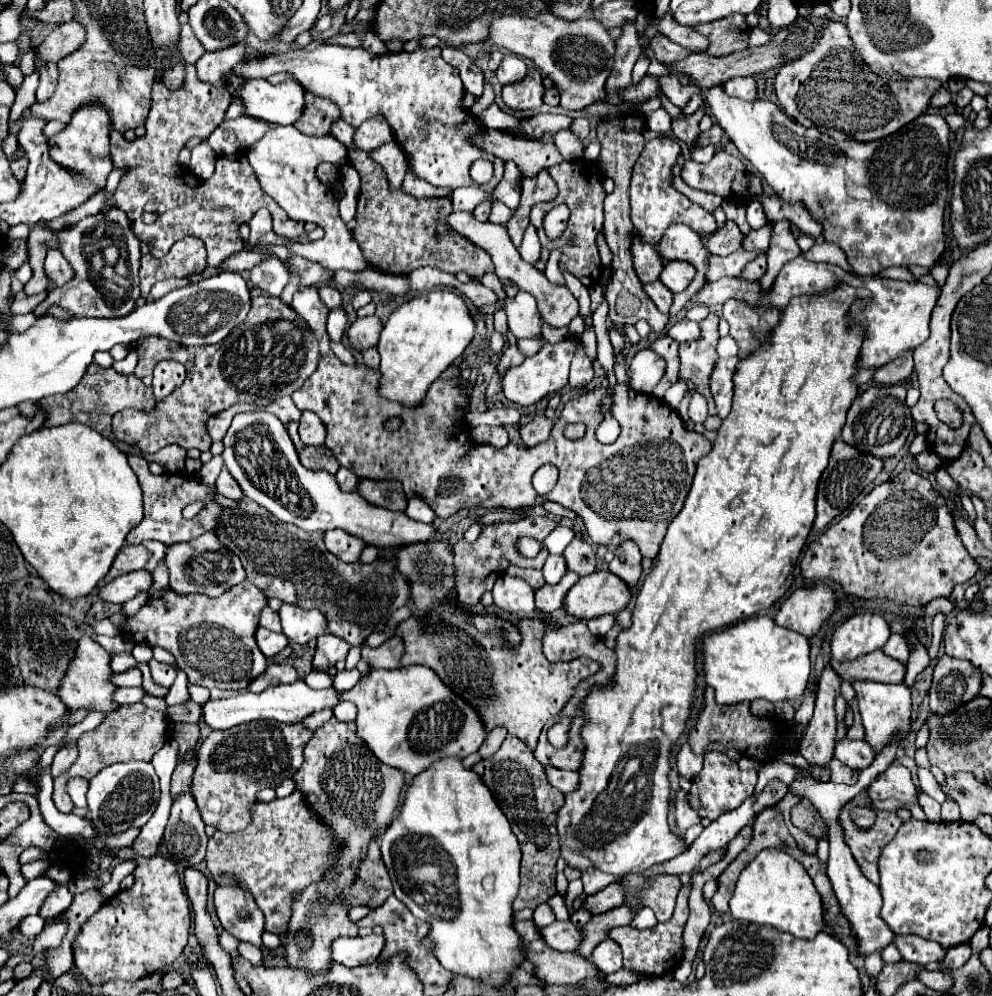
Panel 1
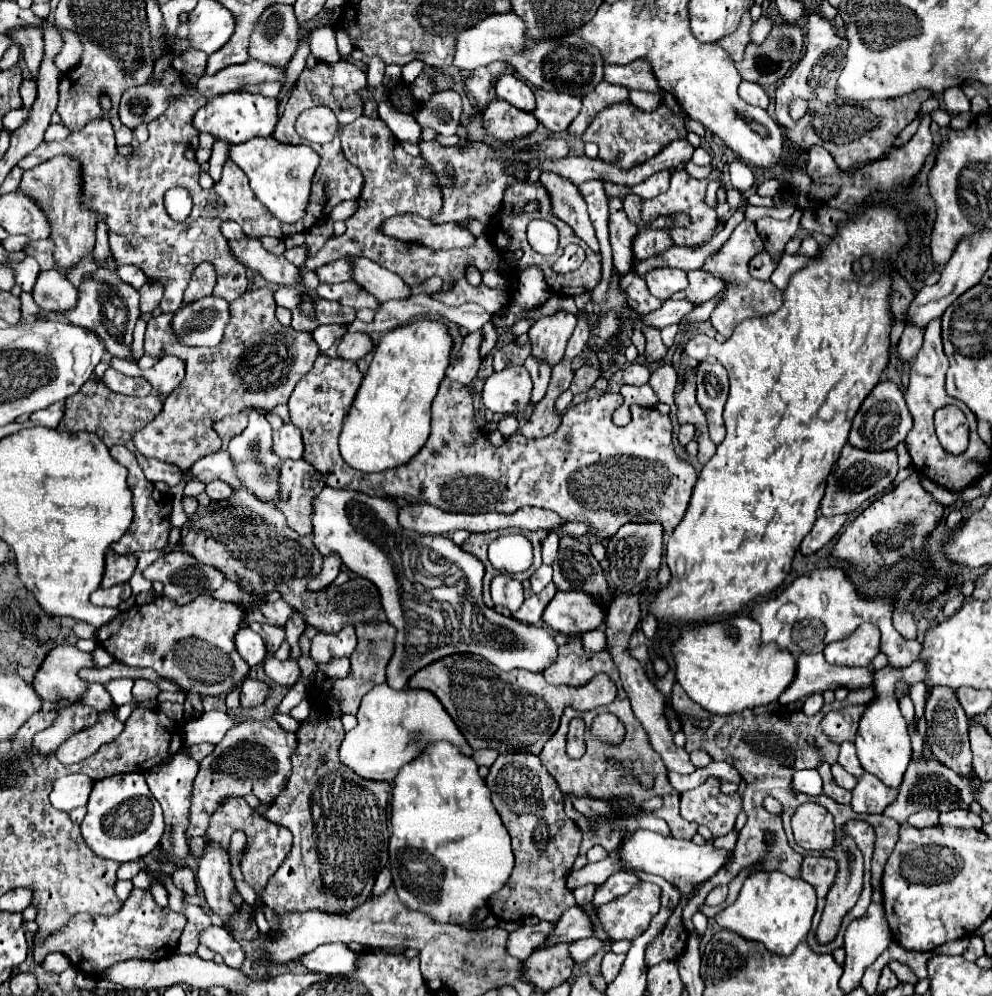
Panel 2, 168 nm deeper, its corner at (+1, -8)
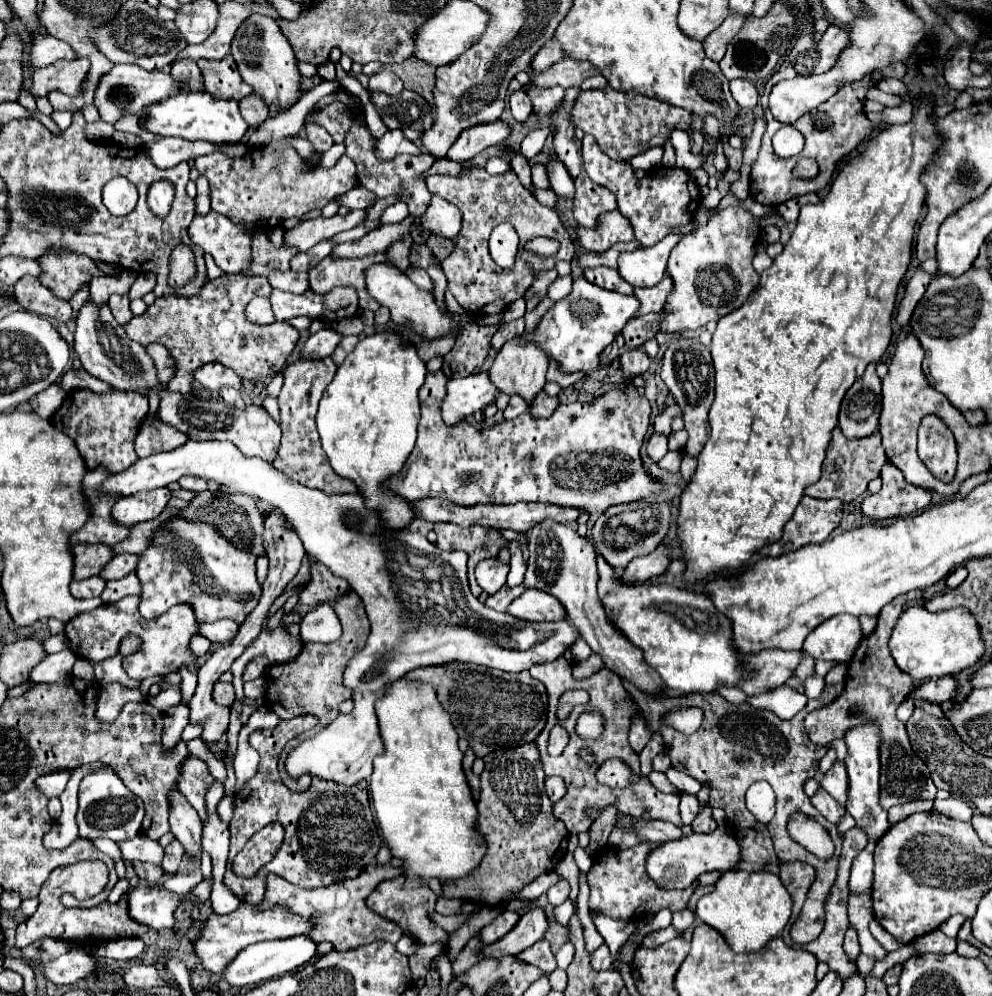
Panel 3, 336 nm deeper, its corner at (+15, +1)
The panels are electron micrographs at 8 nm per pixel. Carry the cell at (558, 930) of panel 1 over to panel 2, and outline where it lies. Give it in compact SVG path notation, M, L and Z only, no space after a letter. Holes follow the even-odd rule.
M540 922L536 926L520 926L510 934L510 954L526 960L534 950L544 946L554 932L556 924Z

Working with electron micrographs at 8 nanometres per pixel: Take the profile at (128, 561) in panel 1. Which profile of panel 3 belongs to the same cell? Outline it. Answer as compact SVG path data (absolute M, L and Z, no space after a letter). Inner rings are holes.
M76 543L70 547L74 555L74 579L88 579L98 575L100 569L112 559L112 549L108 545L88 545Z

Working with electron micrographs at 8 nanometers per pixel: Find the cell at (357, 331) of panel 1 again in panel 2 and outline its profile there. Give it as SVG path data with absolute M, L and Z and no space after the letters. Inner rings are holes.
M356 332L356 334L344 334L344 338L338 344L338 356L344 360L360 360L362 356L370 354L374 350L374 342L368 334Z

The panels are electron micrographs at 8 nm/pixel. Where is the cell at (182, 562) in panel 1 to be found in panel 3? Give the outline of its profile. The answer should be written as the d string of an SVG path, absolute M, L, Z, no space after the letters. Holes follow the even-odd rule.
M128 553L114 555L110 559L110 563L102 569L100 576L107 581L119 580L122 577L126 577L128 573L132 573L132 569L136 569L136 557L138 555L128 555Z

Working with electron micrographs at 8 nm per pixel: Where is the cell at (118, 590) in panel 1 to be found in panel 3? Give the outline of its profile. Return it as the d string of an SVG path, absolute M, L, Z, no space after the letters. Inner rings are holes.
M88 577L84 581L72 581L70 583L70 593L76 599L90 599L90 597L98 597L104 589L106 581L102 577Z

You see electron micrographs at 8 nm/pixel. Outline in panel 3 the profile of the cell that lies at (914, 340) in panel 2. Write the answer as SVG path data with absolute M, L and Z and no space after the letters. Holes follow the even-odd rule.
M918 269L918 271L914 273L914 277L910 279L910 283L906 285L904 299L902 299L900 307L898 307L898 323L900 323L900 325L908 325L910 317L912 317L912 311L914 311L916 303L920 301L920 297L924 295L930 279L932 279L932 275L928 275L928 273L924 273L922 269Z

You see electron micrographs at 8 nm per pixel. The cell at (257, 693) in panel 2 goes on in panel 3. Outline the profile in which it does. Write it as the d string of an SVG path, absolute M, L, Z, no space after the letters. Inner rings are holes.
M216 681L214 683L214 691L212 691L212 699L220 705L226 705L230 707L232 705L232 683L222 683L222 681Z

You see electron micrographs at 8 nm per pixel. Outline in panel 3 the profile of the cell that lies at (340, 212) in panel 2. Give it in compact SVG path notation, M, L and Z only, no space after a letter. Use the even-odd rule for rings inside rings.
M356 187L348 195L338 197L338 201L350 209L368 209L374 203L374 193L370 193L366 187Z

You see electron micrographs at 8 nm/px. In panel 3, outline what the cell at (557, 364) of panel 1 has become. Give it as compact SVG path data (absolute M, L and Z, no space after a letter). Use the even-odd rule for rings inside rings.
M474 373L446 383L446 397L442 401L442 421L454 427L468 415L494 403L496 387L490 383L488 373Z

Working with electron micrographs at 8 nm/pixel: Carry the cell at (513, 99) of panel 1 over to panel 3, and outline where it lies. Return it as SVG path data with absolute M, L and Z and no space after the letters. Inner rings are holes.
M502 121L466 129L464 133L460 133L460 137L452 145L452 149L448 149L446 157L454 163L468 163L486 147L506 141L508 135L510 135L510 129Z

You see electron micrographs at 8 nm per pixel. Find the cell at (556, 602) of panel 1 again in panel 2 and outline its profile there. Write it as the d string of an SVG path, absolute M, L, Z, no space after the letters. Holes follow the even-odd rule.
M550 582L550 586L546 586L546 590L542 590L542 594L532 594L524 600L524 604L520 606L520 610L512 616L516 616L516 620L524 622L524 624L538 624L542 620L542 614L546 610L546 606L550 604L550 600L554 598L554 594L558 592L556 584Z

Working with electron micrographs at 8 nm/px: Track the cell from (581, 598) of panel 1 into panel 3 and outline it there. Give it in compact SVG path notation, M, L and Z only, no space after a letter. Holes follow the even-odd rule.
M526 589L506 611L524 621L560 621L560 617L566 617L566 609L552 595L540 589Z

